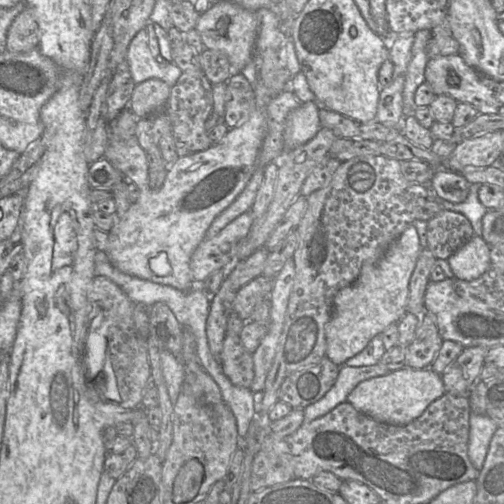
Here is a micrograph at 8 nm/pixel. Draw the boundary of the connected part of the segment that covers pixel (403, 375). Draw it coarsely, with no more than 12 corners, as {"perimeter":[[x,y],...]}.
{"perimeter":[[431,368],[360,382],[347,402],[405,426],[446,393]]}

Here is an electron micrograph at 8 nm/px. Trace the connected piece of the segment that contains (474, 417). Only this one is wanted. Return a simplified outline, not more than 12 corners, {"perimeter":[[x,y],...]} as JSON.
{"perimeter":[[470,411],[468,456],[480,471],[498,426]]}

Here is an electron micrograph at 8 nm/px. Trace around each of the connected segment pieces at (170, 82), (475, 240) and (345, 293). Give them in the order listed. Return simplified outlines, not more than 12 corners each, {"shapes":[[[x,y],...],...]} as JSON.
{"shapes":[[[146,28],[130,42],[126,61],[135,84],[156,78],[172,88],[182,74],[160,63]],[[474,235],[447,260],[473,281],[491,267],[490,246]],[[410,225],[334,297],[326,357],[337,366],[407,312],[421,252]]]}

